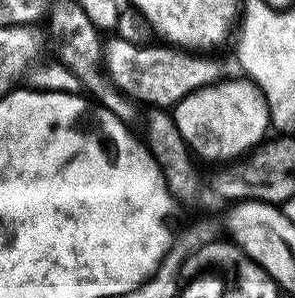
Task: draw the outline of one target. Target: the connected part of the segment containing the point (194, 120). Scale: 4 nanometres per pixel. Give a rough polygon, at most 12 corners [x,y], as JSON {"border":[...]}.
{"border":[[245,77],[195,90],[171,109],[196,158],[242,158],[270,111]]}

